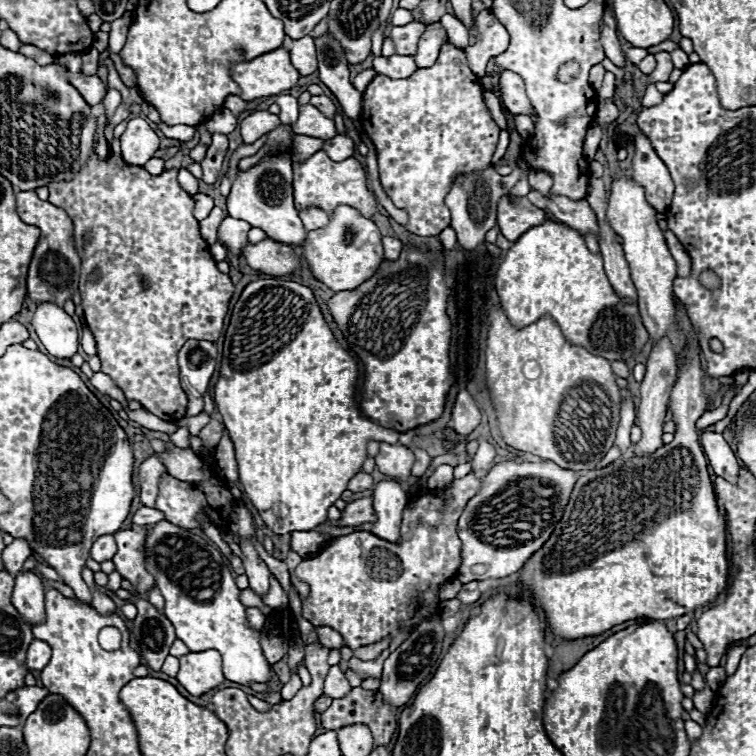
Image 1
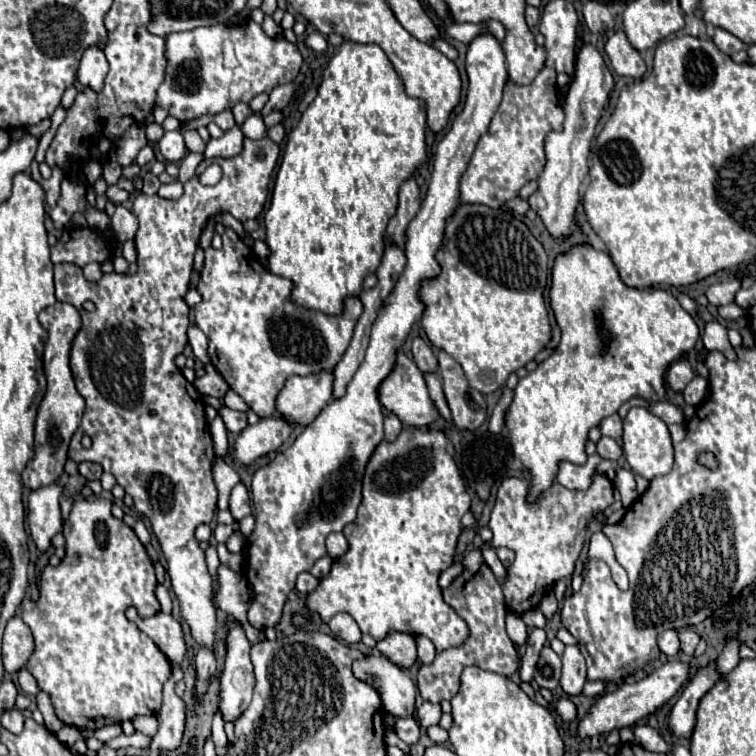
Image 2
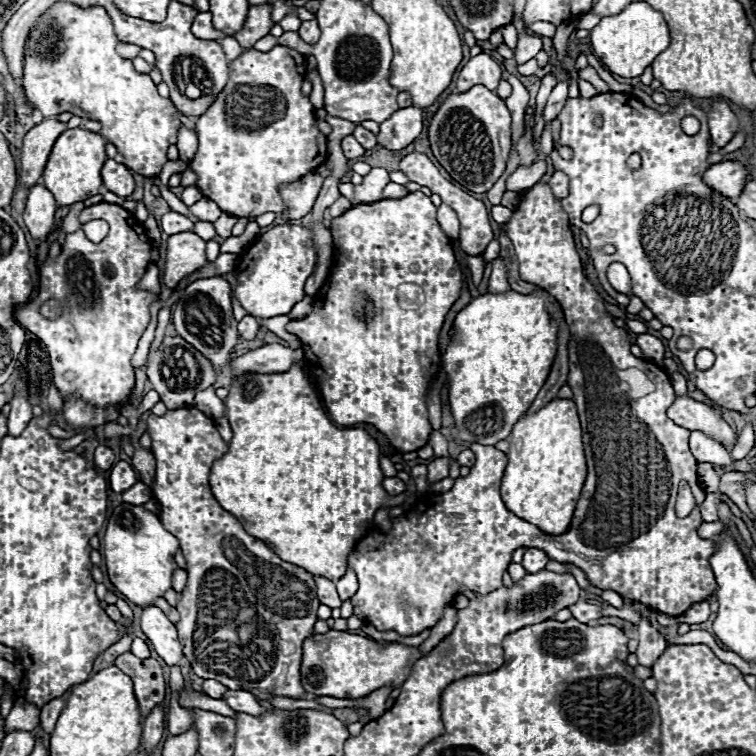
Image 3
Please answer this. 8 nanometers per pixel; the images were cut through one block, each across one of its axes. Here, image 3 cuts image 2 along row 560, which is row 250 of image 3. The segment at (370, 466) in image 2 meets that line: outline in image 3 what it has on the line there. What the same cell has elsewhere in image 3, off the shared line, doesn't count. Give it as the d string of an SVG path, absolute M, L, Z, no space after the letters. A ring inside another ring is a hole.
M414 192L408 194L404 198L396 198L396 200L378 200L374 204L358 204L352 206L350 210L346 210L342 216L332 220L332 236L336 242L334 248L334 264L330 268L330 274L326 278L326 282L322 284L322 288L314 294L314 302L312 302L312 312L300 320L292 320L286 324L286 330L294 336L298 336L298 340L302 342L304 348L304 356L306 356L306 366L308 372L318 380L318 388L320 388L320 396L330 412L330 416L334 418L336 424L342 426L352 426L358 422L366 422L376 426L378 432L382 432L390 444L398 450L398 452L414 452L420 450L422 446L428 444L428 438L432 434L432 426L428 422L428 410L426 410L426 390L430 386L430 382L434 380L434 376L440 370L440 354L438 354L438 336L440 336L440 328L444 322L444 316L448 314L448 310L452 308L452 304L460 298L462 292L462 270L454 258L454 250L450 244L450 238L440 230L440 224L436 220L436 206L432 204L430 196L422 194L422 192Z

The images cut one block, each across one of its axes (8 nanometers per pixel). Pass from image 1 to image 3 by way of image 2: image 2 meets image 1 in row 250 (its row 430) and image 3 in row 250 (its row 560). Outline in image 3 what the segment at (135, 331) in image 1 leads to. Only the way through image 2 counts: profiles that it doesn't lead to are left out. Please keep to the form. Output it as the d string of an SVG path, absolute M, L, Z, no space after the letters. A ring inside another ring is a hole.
M180 232L168 238L164 284L176 288L176 284L206 264L206 242L194 232Z

